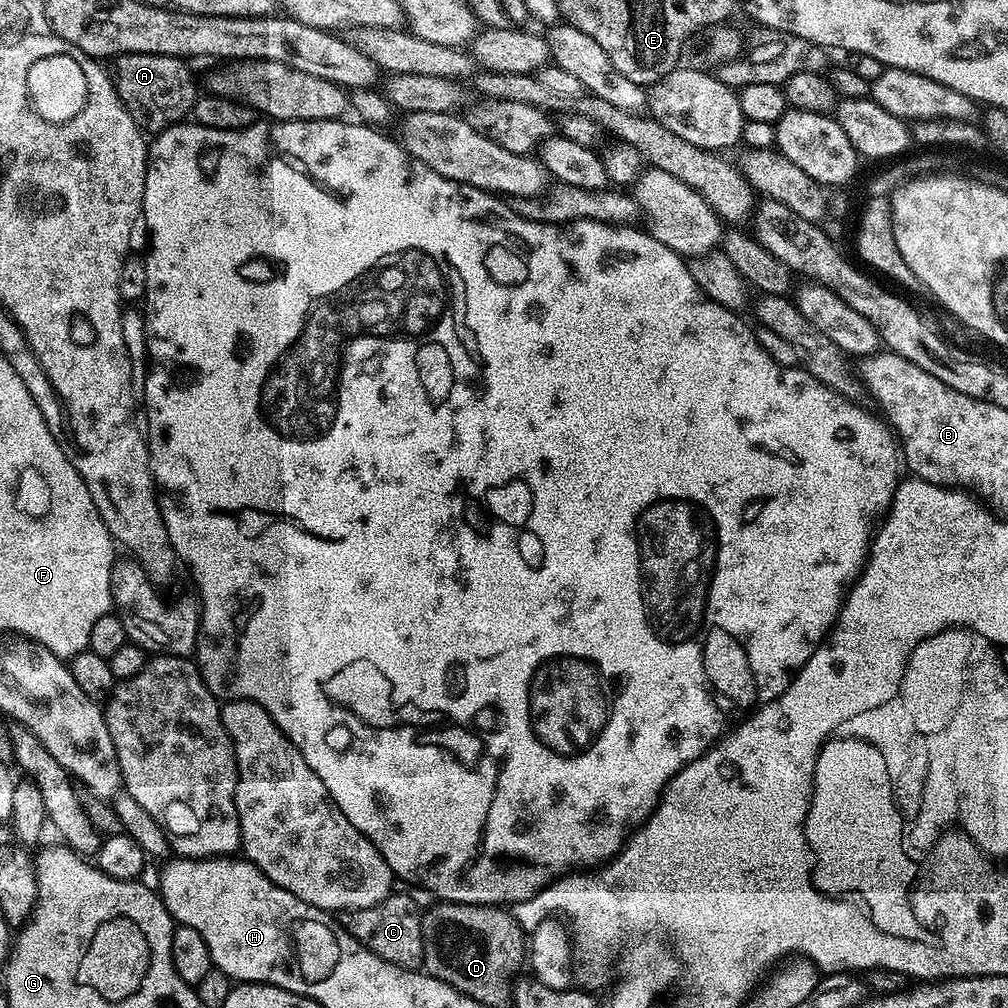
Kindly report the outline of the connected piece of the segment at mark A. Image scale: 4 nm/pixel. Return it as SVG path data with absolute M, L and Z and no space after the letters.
M126 54L115 57L114 83L116 93L140 129L148 134L159 134L172 124L187 121L192 116L198 89L192 72L179 56L162 54Z

